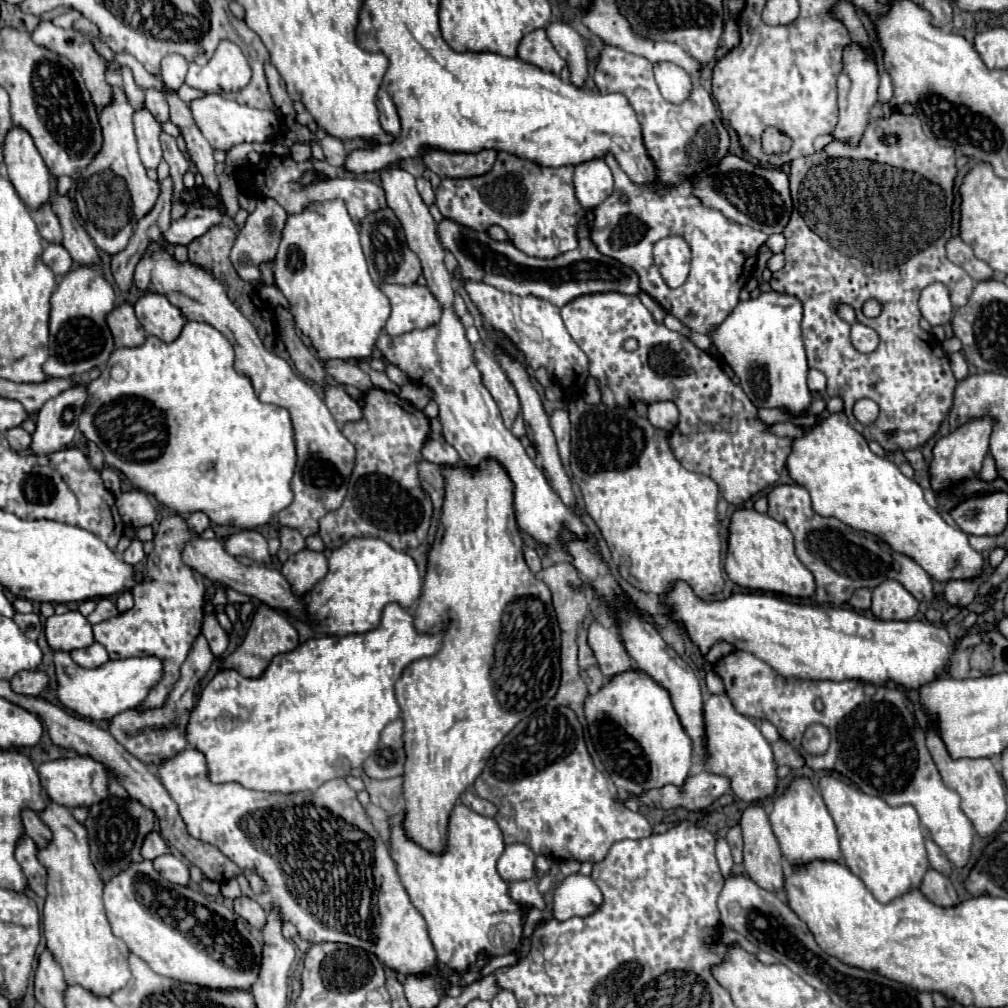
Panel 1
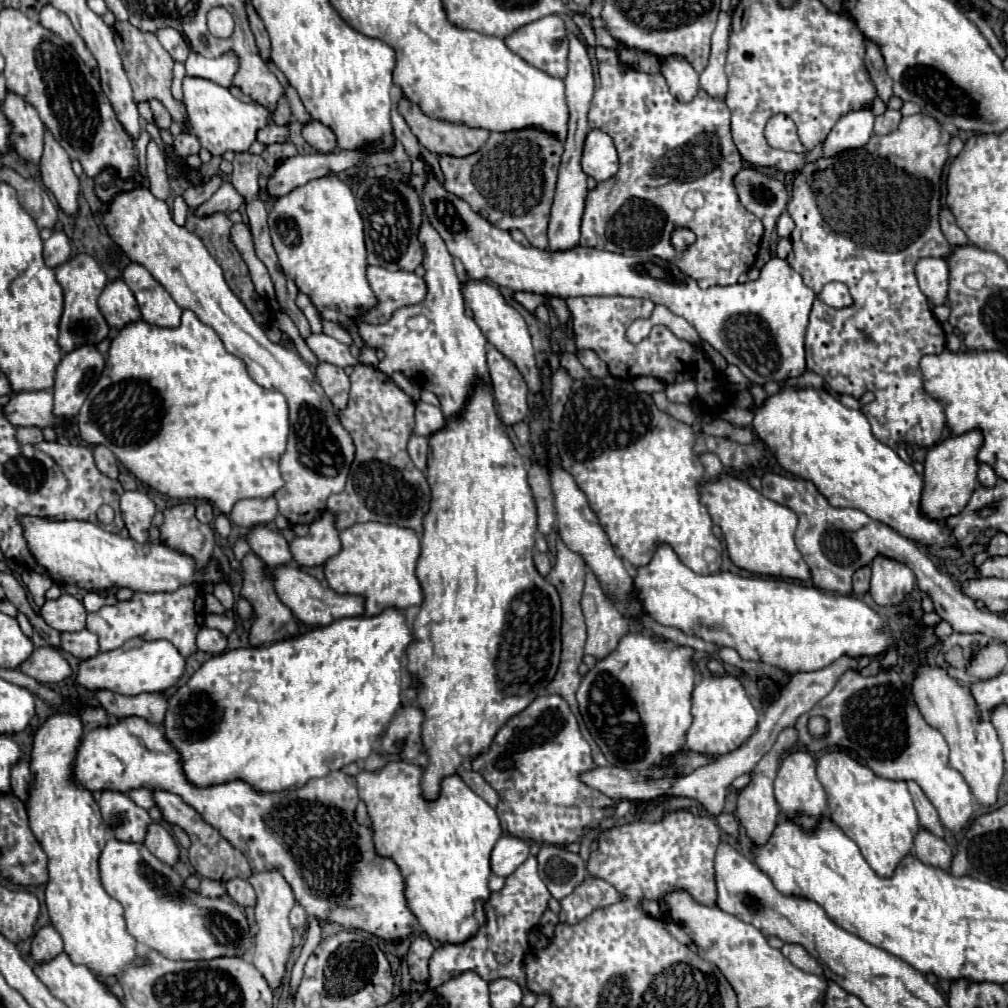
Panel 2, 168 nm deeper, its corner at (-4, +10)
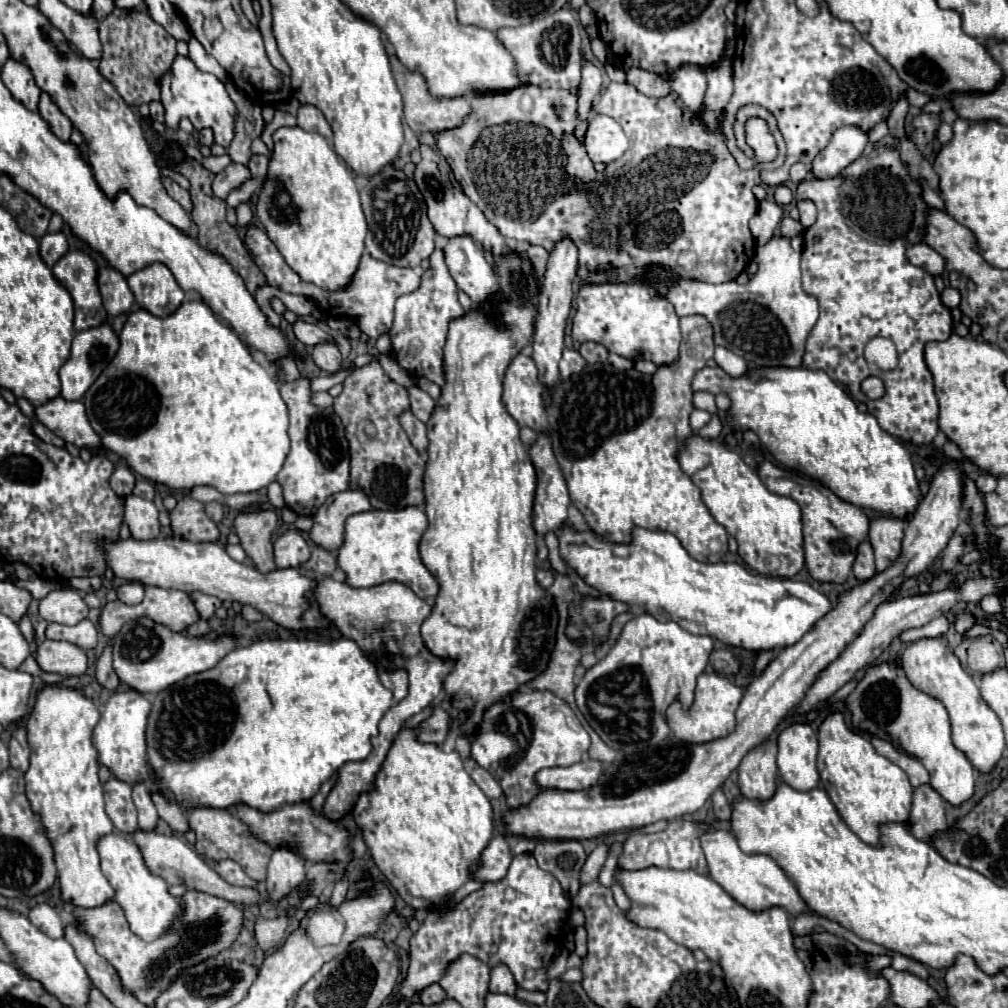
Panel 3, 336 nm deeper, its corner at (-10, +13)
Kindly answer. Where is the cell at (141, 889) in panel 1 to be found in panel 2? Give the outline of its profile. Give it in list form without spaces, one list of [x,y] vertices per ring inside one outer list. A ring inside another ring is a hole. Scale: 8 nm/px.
[[[110,839],[100,855],[100,877],[106,893],[122,903],[128,933],[138,943],[156,949],[166,959],[210,961],[216,957],[240,957],[252,947],[254,937],[250,933],[250,925],[242,907],[238,907],[228,895],[212,899],[188,889],[178,871],[156,859],[142,843],[124,843],[118,839]]]

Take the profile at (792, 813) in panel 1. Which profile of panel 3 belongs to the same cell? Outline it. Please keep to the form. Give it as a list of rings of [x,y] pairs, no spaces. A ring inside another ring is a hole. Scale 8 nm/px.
[[[796,722],[778,736],[778,772],[780,778],[796,790],[812,790],[818,786],[816,770],[818,738],[810,724]]]

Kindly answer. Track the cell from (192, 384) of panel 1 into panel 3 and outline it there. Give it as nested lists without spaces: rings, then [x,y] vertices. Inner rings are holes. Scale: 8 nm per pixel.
[[[186,300],[180,304],[180,308],[176,312],[172,312],[166,318],[158,318],[142,308],[136,308],[134,312],[130,312],[128,320],[120,332],[120,348],[118,348],[114,360],[106,366],[106,370],[98,376],[98,380],[84,394],[84,406],[86,406],[86,416],[92,424],[94,432],[102,438],[104,448],[126,458],[128,466],[132,470],[136,470],[138,474],[142,474],[144,478],[158,482],[158,484],[166,484],[168,488],[174,488],[174,490],[190,490],[194,486],[204,484],[204,486],[216,488],[222,494],[256,492],[276,480],[276,474],[280,472],[284,458],[290,450],[290,440],[286,434],[288,410],[286,410],[286,404],[282,402],[278,384],[270,378],[266,368],[252,358],[250,350],[244,346],[240,336],[236,336],[236,332],[230,326],[220,322],[216,318],[216,314],[202,300]]]

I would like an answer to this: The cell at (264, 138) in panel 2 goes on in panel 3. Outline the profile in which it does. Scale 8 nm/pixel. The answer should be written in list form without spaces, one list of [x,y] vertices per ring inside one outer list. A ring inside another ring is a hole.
[[[226,80],[226,92],[236,104],[236,122],[234,122],[234,140],[228,146],[228,156],[232,162],[248,164],[250,158],[246,158],[246,152],[250,150],[250,144],[254,138],[262,134],[264,120],[262,120],[262,110],[256,102],[248,100],[242,90],[234,86],[232,80]]]

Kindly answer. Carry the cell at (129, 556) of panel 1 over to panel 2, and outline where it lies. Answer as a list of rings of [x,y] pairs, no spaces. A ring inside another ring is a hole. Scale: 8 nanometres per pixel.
[[[124,491],[120,497],[120,509],[130,537],[138,543],[146,543],[152,517],[156,513],[154,501],[142,491]]]

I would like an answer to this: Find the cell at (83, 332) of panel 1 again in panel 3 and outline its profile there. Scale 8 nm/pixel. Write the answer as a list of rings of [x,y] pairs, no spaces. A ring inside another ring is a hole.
[[[72,250],[64,254],[52,266],[52,274],[74,300],[76,332],[100,326],[108,320],[96,286],[96,264],[88,254],[84,254],[82,250]]]

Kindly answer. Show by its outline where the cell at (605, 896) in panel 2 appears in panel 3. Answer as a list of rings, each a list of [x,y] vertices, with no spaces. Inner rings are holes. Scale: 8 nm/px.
[[[583,926],[574,929],[575,953],[583,958],[587,953],[587,932]]]

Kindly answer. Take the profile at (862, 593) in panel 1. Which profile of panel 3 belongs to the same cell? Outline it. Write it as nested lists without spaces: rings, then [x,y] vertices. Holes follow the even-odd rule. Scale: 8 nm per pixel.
[[[860,542],[858,544],[858,554],[856,554],[852,570],[854,570],[854,576],[858,580],[868,580],[868,578],[874,576],[876,568],[874,568],[874,554],[872,554],[870,542]]]

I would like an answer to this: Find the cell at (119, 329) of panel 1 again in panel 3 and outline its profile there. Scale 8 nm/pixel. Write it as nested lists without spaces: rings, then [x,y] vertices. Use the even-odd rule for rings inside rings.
[[[98,268],[96,284],[102,296],[102,304],[110,316],[130,312],[134,304],[134,294],[130,292],[126,278],[120,272],[116,272],[114,268]]]

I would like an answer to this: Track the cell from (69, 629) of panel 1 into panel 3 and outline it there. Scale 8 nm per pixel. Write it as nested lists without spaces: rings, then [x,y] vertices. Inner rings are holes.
[[[60,588],[60,590],[52,590],[48,596],[40,600],[38,612],[46,622],[78,624],[88,616],[88,606],[84,604],[78,590]]]

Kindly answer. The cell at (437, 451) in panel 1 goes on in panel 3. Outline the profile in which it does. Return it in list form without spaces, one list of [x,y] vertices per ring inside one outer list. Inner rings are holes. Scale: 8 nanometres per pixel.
[[[410,386],[410,388],[408,388],[408,396],[410,396],[410,410],[412,410],[412,414],[414,414],[418,420],[428,422],[428,418],[430,418],[432,412],[434,412],[436,402],[434,402],[424,390],[420,390],[418,386]]]

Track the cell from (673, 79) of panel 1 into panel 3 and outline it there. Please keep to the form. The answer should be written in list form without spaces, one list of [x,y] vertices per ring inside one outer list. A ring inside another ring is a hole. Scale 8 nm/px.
[[[682,66],[678,72],[670,76],[672,90],[680,96],[682,104],[694,112],[704,102],[706,94],[706,72],[700,66]]]

